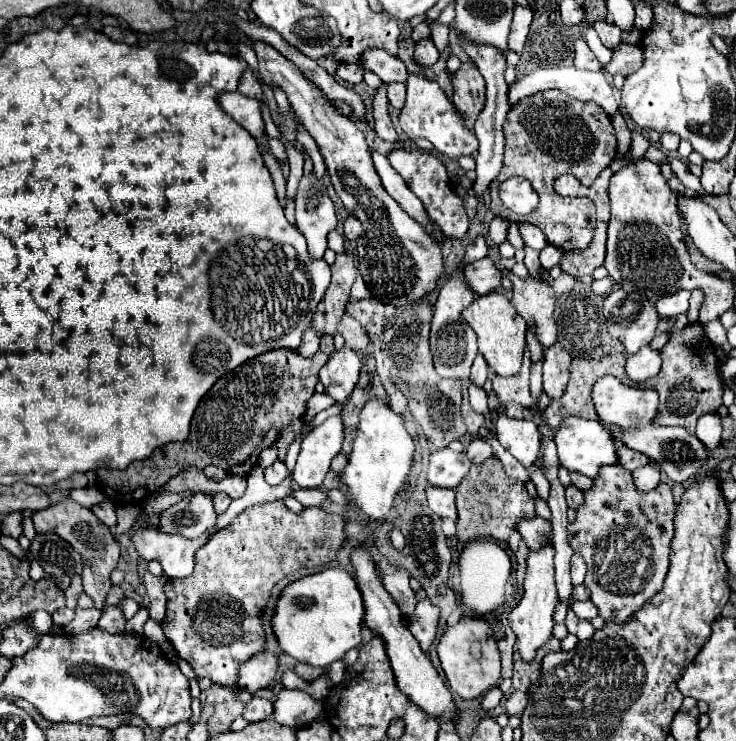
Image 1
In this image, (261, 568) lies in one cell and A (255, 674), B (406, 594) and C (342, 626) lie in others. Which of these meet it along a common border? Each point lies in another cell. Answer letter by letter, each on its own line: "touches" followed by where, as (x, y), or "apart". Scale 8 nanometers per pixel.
A: touches (246, 661)
B: apart
C: touches (324, 566)

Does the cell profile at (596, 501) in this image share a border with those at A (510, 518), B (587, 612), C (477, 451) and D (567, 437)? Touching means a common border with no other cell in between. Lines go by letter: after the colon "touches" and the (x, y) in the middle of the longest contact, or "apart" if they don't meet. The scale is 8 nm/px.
A: apart
B: touches (595, 606)
C: apart
D: touches (604, 466)

